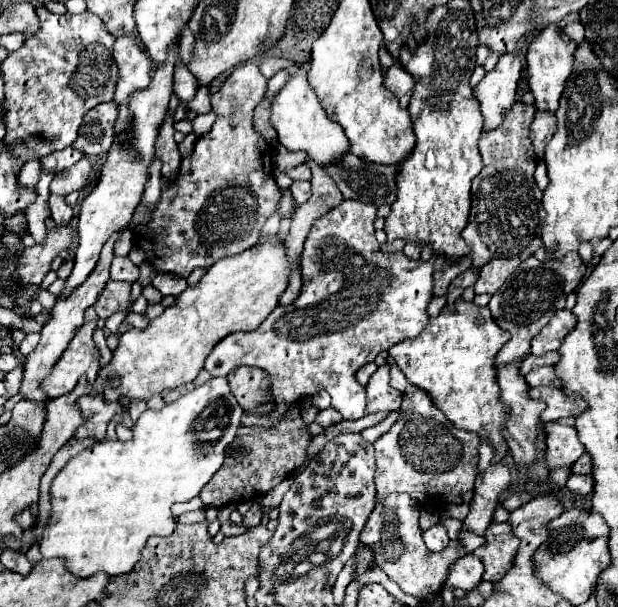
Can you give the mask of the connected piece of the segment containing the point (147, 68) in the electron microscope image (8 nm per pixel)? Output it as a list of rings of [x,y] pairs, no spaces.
[[[127,33],[127,37],[119,37],[115,41],[113,59],[119,67],[119,83],[115,91],[115,101],[119,103],[119,117],[115,123],[115,133],[123,135],[131,123],[131,113],[127,111],[127,97],[135,89],[145,89],[145,85],[149,85],[153,59],[145,49],[137,45],[135,33]]]

